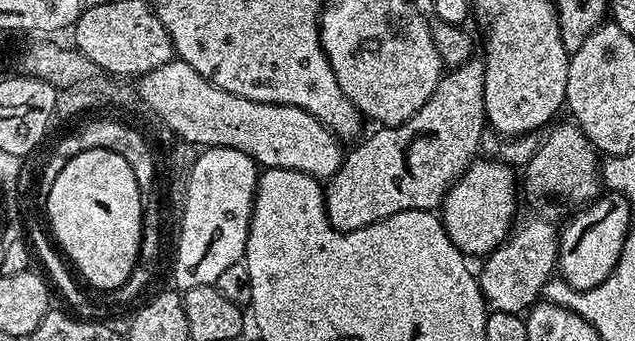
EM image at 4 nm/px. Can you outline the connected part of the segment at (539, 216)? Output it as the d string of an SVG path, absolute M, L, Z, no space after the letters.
M573 123L557 125L549 130L551 133L547 135L546 141L544 137L538 150L534 152L534 157L524 167L526 181L524 177L520 193L525 204L526 201L530 204L526 218L523 221L521 218L513 226L510 236L481 262L482 270L479 268L476 273L478 286L487 306L495 313L525 314L543 296L543 289L555 276L558 268L560 226L564 219L571 216L572 211L589 205L591 201L597 201L604 189L603 170L600 168L600 162L598 163L600 154L593 143L587 139L580 126Z

